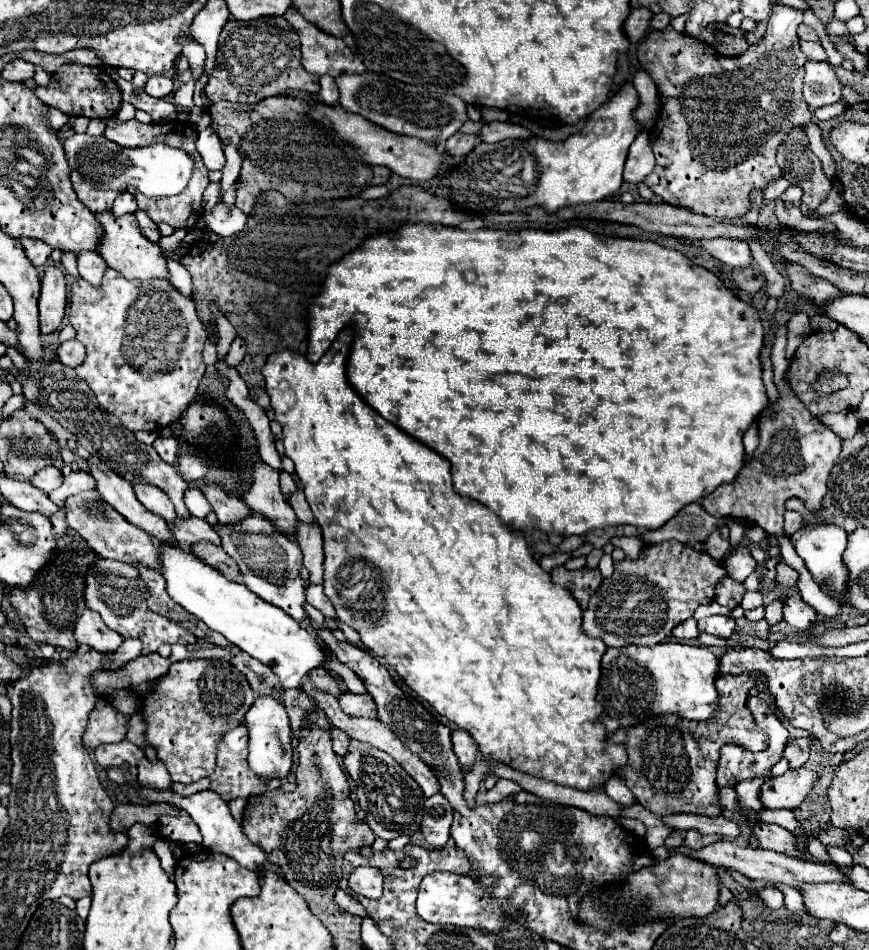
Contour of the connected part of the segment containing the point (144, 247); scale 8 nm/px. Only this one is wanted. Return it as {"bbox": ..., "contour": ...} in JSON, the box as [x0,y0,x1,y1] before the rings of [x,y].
{"bbox":[94,209,168,281],"contour":[[[106,209],[104,213],[94,213],[96,219],[100,221],[104,235],[100,239],[100,245],[96,247],[96,253],[100,257],[104,257],[106,265],[116,269],[118,273],[122,273],[126,279],[138,279],[138,281],[146,281],[146,279],[168,279],[168,269],[166,269],[166,261],[160,255],[160,247],[150,243],[138,229],[138,221],[132,213],[120,215],[116,217],[112,213],[112,209]]]}

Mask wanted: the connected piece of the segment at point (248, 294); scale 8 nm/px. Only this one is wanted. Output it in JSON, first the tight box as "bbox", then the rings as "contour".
{"bbox":[180,185,472,389],"contour":[[[404,185],[392,195],[376,201],[352,197],[300,205],[286,201],[278,191],[266,191],[256,199],[254,211],[248,215],[248,223],[240,233],[220,237],[206,231],[204,235],[208,237],[198,237],[180,263],[192,275],[192,295],[200,321],[214,323],[210,303],[216,303],[224,317],[234,325],[238,337],[246,343],[246,357],[236,371],[246,381],[248,389],[264,389],[262,367],[272,353],[284,349],[306,353],[306,303],[320,291],[326,267],[354,251],[374,235],[374,231],[394,231],[400,225],[418,219],[462,225],[472,217],[456,209],[450,199],[434,197],[420,191],[416,185]]]}

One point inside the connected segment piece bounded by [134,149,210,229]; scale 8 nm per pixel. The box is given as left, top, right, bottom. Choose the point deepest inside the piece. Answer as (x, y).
(183, 209)

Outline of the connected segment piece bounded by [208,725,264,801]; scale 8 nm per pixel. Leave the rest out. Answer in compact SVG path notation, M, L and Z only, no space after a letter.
M244 725L230 729L218 743L216 769L208 777L210 791L218 793L224 801L236 797L248 799L264 789L264 783L246 763L248 755L248 731Z

